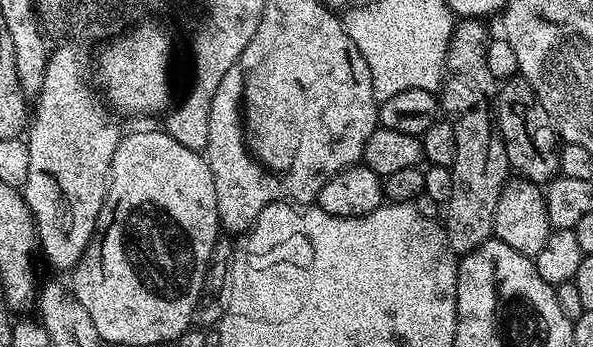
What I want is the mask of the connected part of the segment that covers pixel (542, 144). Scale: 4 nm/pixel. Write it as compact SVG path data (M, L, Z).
M512 77L500 82L497 87L495 119L499 122L499 132L505 141L505 153L512 172L532 181L547 181L559 171L560 140L557 138L555 124L537 93L522 77Z

